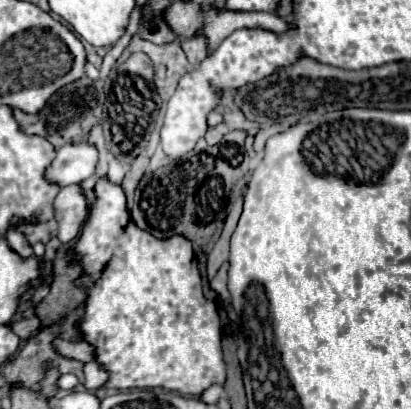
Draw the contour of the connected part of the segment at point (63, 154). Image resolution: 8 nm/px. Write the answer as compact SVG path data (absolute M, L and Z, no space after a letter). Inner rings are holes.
M88 143L76 145L76 147L64 145L62 149L56 151L56 157L50 163L50 167L46 169L44 177L46 177L46 181L50 181L58 187L74 185L74 183L80 183L94 175L96 161L98 161L96 147L92 147Z

